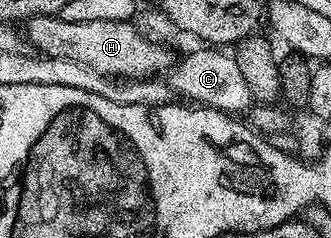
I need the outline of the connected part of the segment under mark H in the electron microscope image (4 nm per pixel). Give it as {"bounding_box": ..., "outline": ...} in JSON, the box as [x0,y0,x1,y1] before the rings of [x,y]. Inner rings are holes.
{"bounding_box":[26,16,173,78],"outline":[[[35,16],[26,21],[26,43],[31,43],[36,53],[53,58],[81,62],[102,76],[112,78],[155,78],[166,73],[173,63],[168,49],[154,43],[126,20],[102,20],[101,22],[65,22],[60,16]]]}

